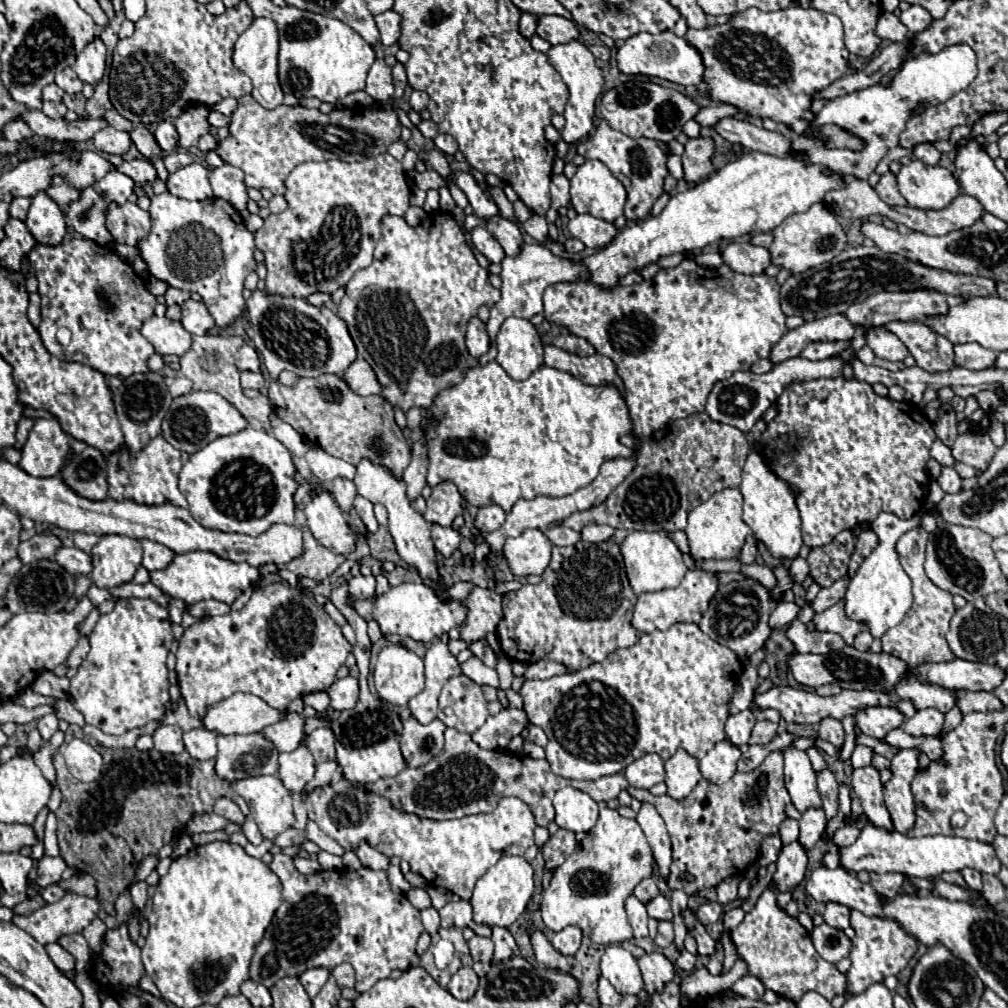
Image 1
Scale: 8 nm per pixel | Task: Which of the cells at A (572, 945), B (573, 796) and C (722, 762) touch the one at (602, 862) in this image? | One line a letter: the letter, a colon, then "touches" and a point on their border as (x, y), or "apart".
A: touches (570, 925)
B: touches (596, 821)
C: apart

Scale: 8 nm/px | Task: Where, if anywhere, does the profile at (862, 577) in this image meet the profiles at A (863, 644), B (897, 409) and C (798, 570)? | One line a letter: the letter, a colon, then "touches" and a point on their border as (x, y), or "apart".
A: touches (870, 632)
B: touches (896, 515)
C: apart

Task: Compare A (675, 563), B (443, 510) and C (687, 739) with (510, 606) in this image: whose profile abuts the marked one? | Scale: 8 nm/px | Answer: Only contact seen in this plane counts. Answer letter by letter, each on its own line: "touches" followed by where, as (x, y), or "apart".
A: touches (625, 573)
B: apart
C: touches (606, 656)

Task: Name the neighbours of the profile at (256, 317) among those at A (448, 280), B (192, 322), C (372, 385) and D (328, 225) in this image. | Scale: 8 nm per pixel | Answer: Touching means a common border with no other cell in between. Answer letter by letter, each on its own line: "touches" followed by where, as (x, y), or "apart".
A: touches (347, 330)
B: apart
C: touches (350, 365)
D: touches (283, 295)

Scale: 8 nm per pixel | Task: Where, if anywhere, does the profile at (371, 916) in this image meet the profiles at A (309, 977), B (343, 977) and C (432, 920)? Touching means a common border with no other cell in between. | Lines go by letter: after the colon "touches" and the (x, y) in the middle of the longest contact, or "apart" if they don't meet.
A: touches (315, 967)
B: touches (352, 967)
C: touches (421, 921)

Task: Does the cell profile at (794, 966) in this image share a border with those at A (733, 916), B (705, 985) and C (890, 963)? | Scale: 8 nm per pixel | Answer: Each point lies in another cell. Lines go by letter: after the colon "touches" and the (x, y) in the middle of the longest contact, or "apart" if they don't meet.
A: touches (739, 923)
B: touches (746, 964)
C: touches (846, 983)

